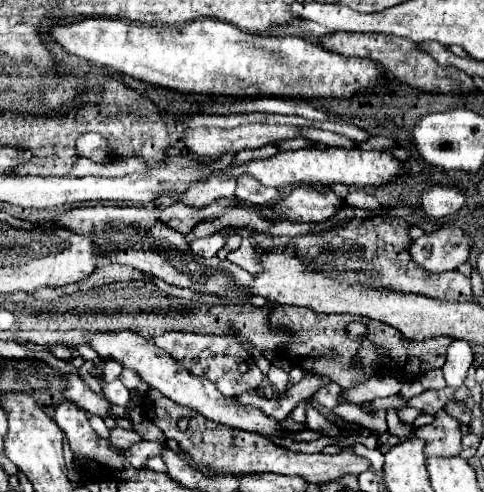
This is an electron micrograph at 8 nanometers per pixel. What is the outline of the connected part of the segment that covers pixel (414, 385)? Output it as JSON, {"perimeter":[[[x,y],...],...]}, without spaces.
{"perimeter":[[[407,382],[407,384],[401,388],[399,396],[403,396],[405,400],[411,400],[413,396],[419,396],[423,390],[425,390],[425,388],[421,386],[421,382]]]}

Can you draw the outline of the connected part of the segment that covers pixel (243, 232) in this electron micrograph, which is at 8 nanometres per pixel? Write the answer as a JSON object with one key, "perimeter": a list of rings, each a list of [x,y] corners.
{"perimeter":[[[229,228],[229,234],[235,231],[235,233],[242,236],[242,243],[240,251],[235,254],[235,261],[230,261],[233,264],[241,266],[247,270],[253,276],[260,274],[263,271],[263,267],[258,263],[258,257],[256,250],[253,248],[249,241],[249,231],[245,228]]]}

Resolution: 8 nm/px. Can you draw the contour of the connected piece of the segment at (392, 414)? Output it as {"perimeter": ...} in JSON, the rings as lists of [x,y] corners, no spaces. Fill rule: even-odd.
{"perimeter":[[[387,410],[387,431],[395,436],[406,436],[409,434],[409,430],[411,430],[411,426],[409,424],[403,424],[399,415],[398,410]]]}

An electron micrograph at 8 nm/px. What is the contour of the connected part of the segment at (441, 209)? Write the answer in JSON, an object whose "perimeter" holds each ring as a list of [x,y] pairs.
{"perimeter":[[[433,186],[423,192],[423,212],[433,218],[443,218],[447,214],[455,214],[465,204],[467,196],[459,188]]]}

